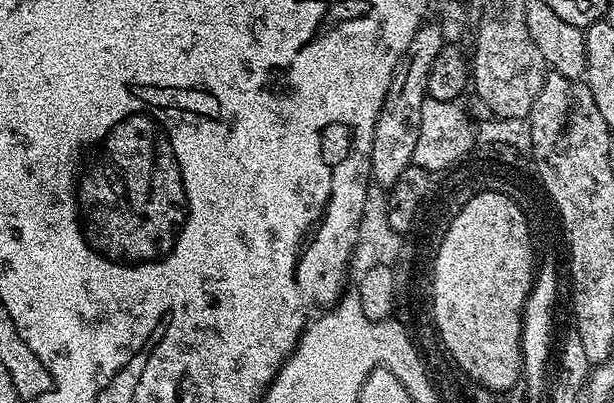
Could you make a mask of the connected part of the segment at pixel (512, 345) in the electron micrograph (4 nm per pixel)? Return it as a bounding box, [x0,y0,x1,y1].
[437,195,529,387]

